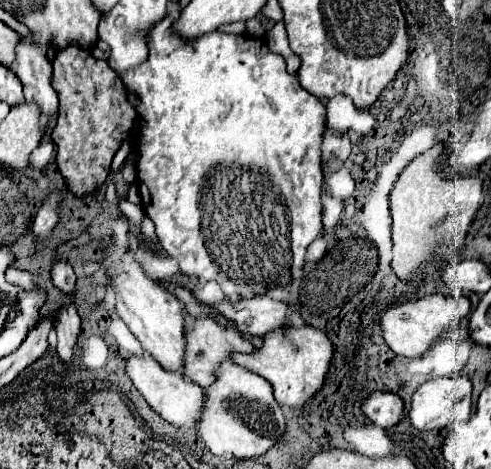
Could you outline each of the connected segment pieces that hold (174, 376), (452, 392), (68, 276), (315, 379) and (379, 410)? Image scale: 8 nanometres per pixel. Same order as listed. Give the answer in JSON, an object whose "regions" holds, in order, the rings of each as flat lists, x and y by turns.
{"regions":[[[138,355,138,357,130,357,128,359,128,367,126,367,134,387,144,395,144,399,148,401,148,405,168,423,190,431,194,437,198,437,198,415,202,415,202,403,206,401,206,391,204,387,198,387,196,383,190,383,190,379,178,375,178,373,170,373,166,369,162,369,152,357,148,355]],[[464,375,440,377,440,379,426,381,412,395,410,421,418,431,460,425,460,423,466,423,466,419,470,419,470,415,472,415,472,381]],[[60,261,60,263,52,265,52,281,60,291,72,293,74,291,74,283,76,283,76,275,74,275,72,267,66,261]],[[306,325,306,327,288,327,286,331,266,333,262,349,256,349,252,355,234,353,232,357,234,363,264,377,272,385,274,397,280,405,286,405,290,409,302,409,324,387,330,363,334,359,334,347,326,337,326,333,314,329,312,325]],[[376,391,376,393,372,393,364,401,362,409,364,409,364,415,374,425,378,425,382,429,392,429,404,417,404,401,398,395,390,393,390,391,384,391,384,393]]]}

